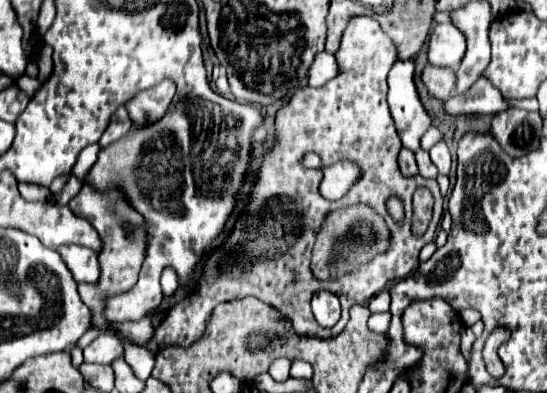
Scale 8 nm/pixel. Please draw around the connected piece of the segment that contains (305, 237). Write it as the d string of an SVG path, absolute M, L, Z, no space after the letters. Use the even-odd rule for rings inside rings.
M353 16L341 36L341 44L335 52L335 60L339 66L339 72L333 80L329 80L325 86L321 88L299 88L293 92L293 96L277 110L275 114L275 144L269 146L263 154L261 166L259 166L259 176L245 200L245 208L243 212L237 214L237 220L231 228L231 232L227 234L227 238L223 240L221 246L215 246L211 252L205 254L203 258L203 266L201 266L201 274L197 278L195 290L191 294L187 294L183 300L179 300L163 318L163 322L153 330L151 340L145 344L147 350L151 350L153 354L159 354L163 348L167 346L191 346L195 340L199 340L205 332L205 324L213 312L213 308L221 302L227 300L237 300L237 298L245 298L245 296L255 296L267 304L273 304L285 318L289 318L295 326L295 330L299 334L305 336L321 336L321 338L333 338L337 336L343 328L345 322L349 320L349 308L353 304L367 304L375 294L379 294L387 284L391 284L393 280L401 280L405 276L409 276L411 272L417 270L419 266L419 250L433 242L436 230L441 222L441 214L443 214L443 196L439 192L439 186L435 180L423 178L423 176L403 176L397 164L397 156L401 150L401 140L397 136L397 130L393 126L393 118L389 114L389 106L387 106L387 72L393 66L393 62L397 60L397 50L393 41L381 30L381 26L377 24L377 20L369 18L369 16ZM307 152L317 152L321 156L321 164L329 166L337 160L343 158L351 158L357 160L357 164L363 170L361 180L341 198L341 200L325 200L319 194L319 182L323 180L323 168L311 170L301 166L301 160ZM419 186L427 186L433 196L435 196L435 210L433 210L433 220L429 224L427 234L423 236L413 236L411 232L411 196ZM391 196L397 196L403 202L405 208L405 218L401 224L397 224L391 214L387 212L387 200ZM351 204L371 204L377 212L381 212L387 220L387 226L391 230L391 248L383 254L373 258L367 266L361 266L357 272L347 274L335 282L323 282L317 280L309 268L311 264L311 250L315 244L315 236L327 216L327 212L343 208L343 206L351 206ZM315 290L331 290L333 294L337 294L337 298L341 300L341 320L333 326L333 328L323 328L319 326L319 322L315 320L313 312L311 312L311 296Z

